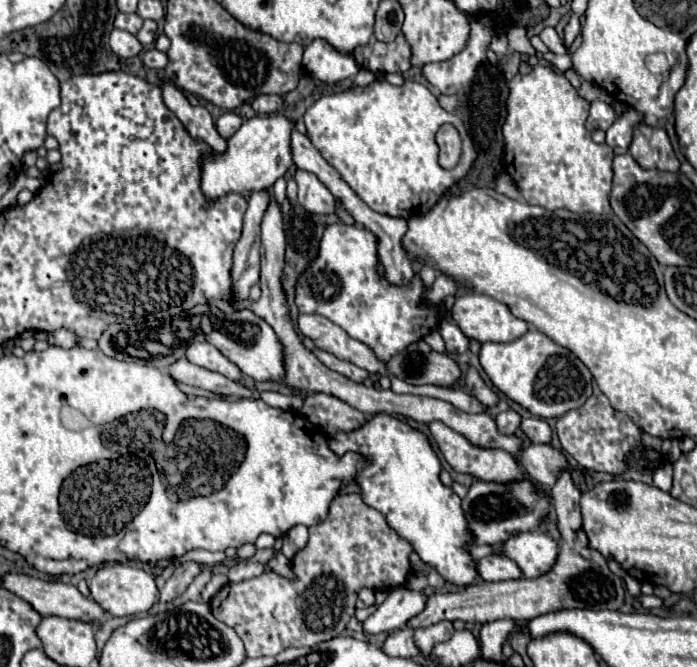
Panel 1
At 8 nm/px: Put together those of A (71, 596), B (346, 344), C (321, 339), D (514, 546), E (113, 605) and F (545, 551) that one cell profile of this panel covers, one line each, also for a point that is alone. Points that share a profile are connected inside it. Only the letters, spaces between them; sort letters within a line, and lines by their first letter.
A
B C
D F
E

